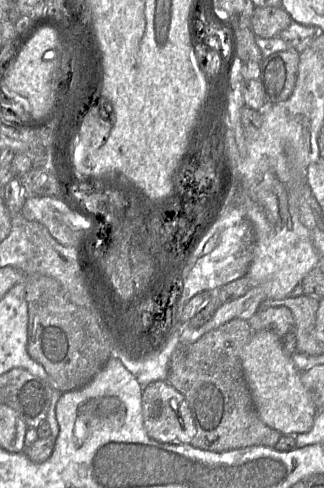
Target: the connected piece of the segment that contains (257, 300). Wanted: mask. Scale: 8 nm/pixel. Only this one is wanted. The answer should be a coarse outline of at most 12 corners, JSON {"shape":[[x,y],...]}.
{"shape":[[261,287],[220,305],[205,333],[236,318],[249,320],[263,301]]}

